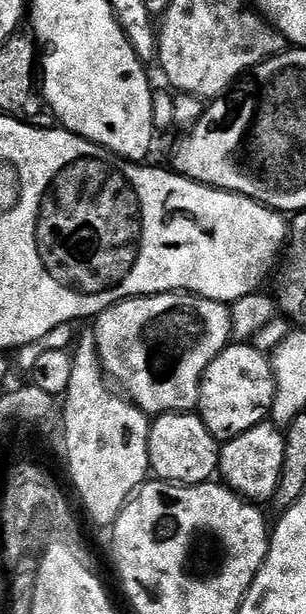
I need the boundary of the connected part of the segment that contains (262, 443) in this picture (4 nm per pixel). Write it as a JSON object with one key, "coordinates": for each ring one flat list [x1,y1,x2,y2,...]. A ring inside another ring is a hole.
{"coordinates":[[270,421,249,428,236,438,226,439,219,452,218,477,230,486,236,494,252,504,270,503,275,497,275,489,283,474,285,460,285,434,278,425],[279,429,279,430,278,430],[223,477,223,478,222,478]]}

